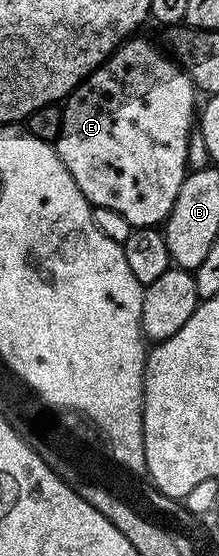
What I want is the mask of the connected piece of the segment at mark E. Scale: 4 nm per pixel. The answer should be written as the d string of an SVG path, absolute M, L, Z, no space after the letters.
M133 36L128 41L122 43L95 72L83 78L76 85L76 89L68 95L63 103L62 128L54 143L62 164L66 164L66 172L70 172L70 176L74 176L74 184L78 184L82 196L86 196L88 203L97 211L113 210L118 217L125 218L130 224L129 227L132 228L142 226L159 227L168 221L170 212L174 208L174 200L178 200L178 188L182 188L184 178L190 172L188 149L190 148L194 127L198 122L198 101L196 102L198 91L190 80L188 73L181 68L179 62L171 54L165 52L161 47L160 51L150 39L140 37Z

